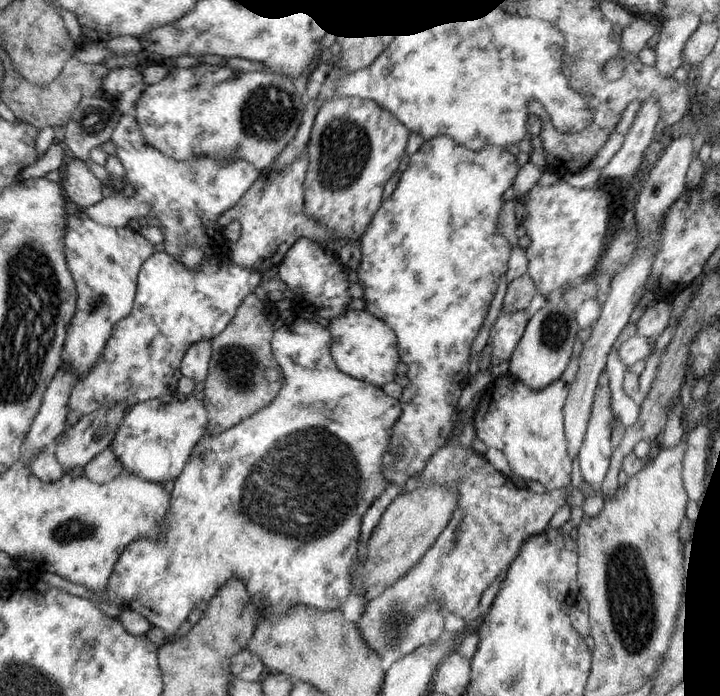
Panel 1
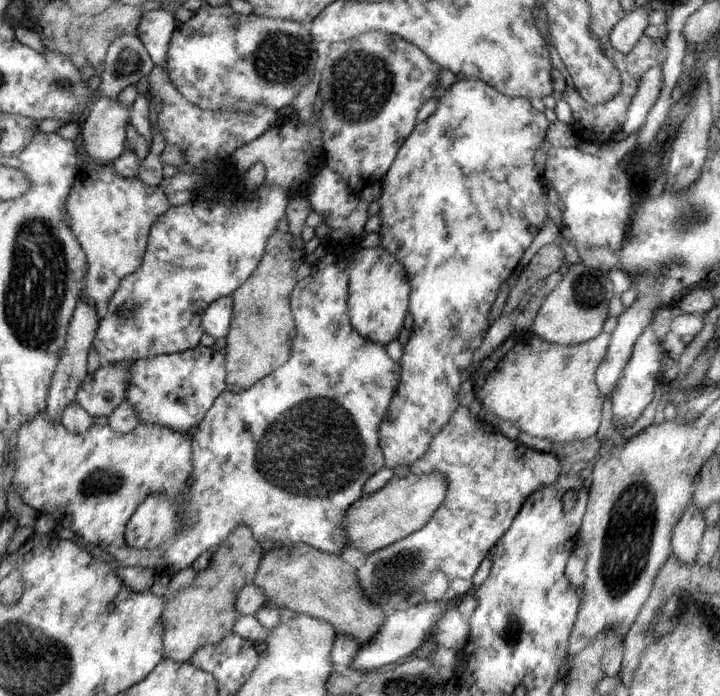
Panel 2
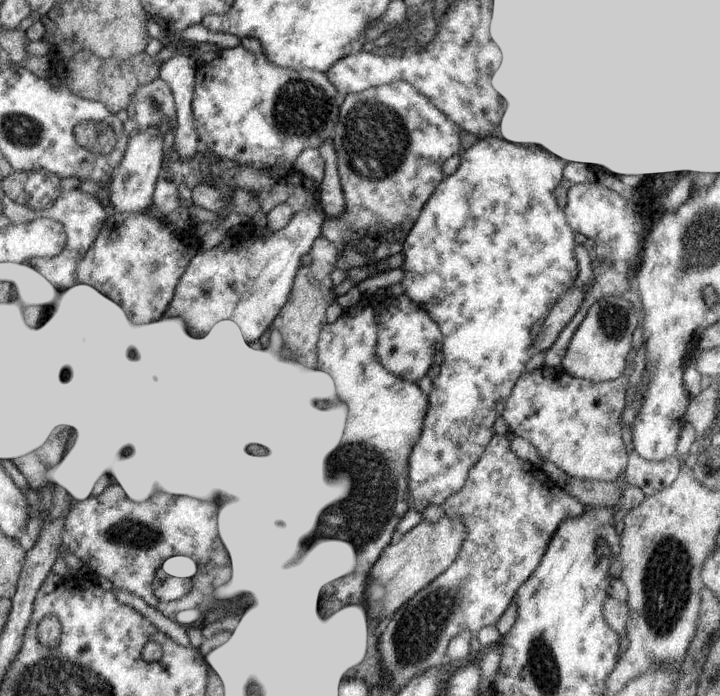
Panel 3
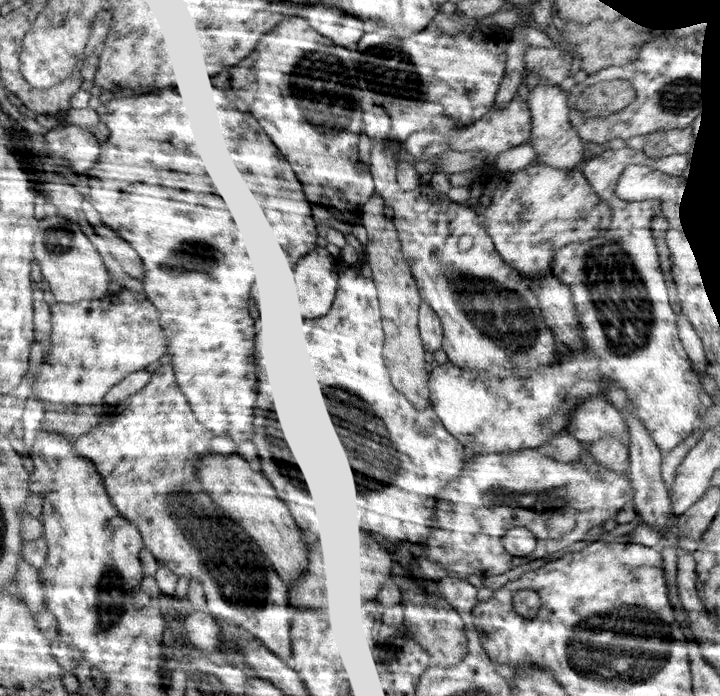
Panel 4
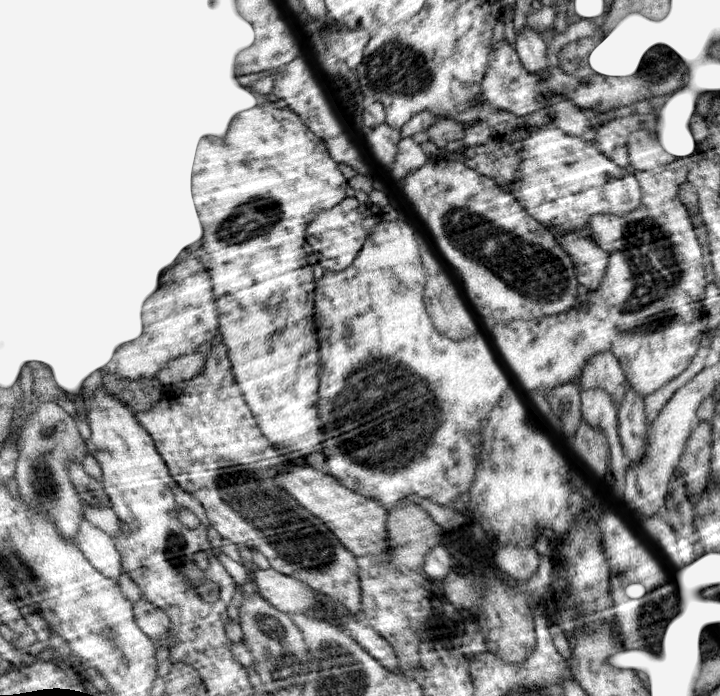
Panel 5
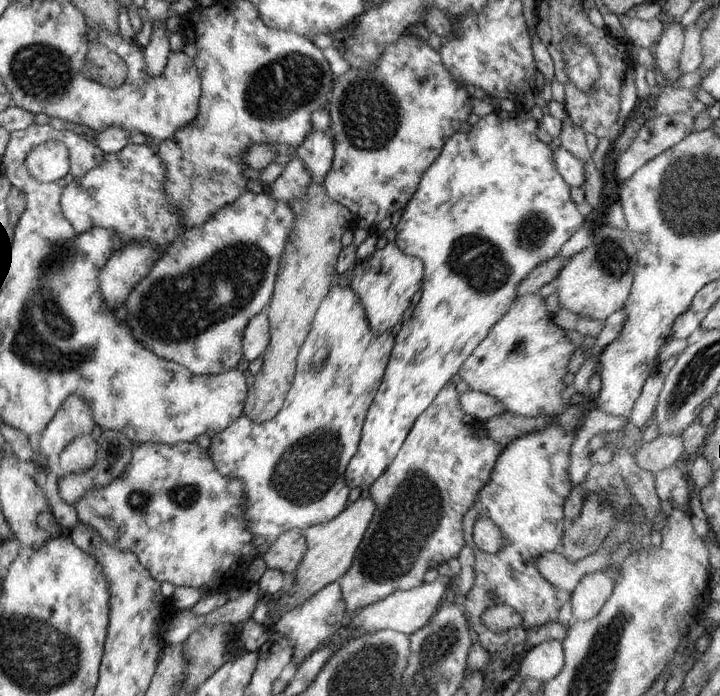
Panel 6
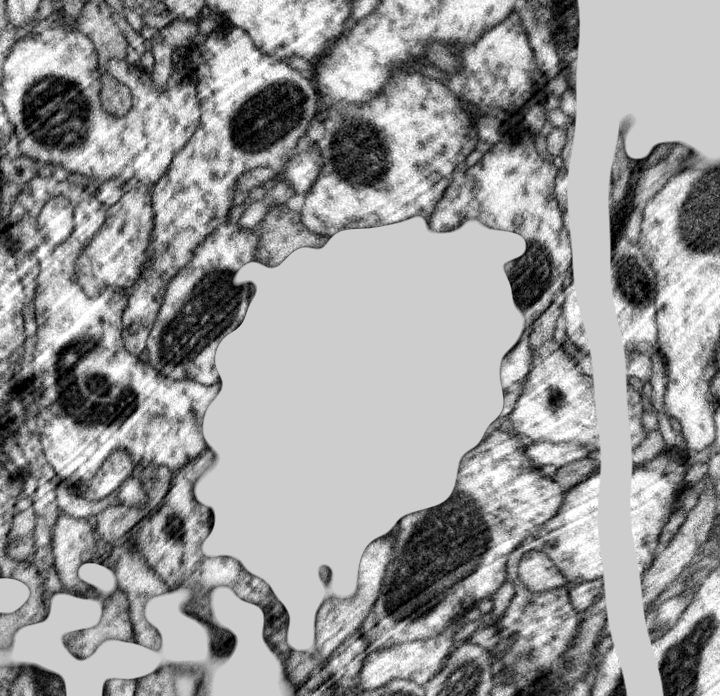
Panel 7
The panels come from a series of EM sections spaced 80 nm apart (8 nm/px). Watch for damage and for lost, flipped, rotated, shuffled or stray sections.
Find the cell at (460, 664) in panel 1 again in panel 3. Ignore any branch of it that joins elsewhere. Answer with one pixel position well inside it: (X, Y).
(464, 684)

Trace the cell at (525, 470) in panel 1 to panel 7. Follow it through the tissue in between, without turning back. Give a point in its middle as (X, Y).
(564, 406)

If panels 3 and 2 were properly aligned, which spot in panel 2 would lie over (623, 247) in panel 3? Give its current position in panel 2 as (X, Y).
(605, 217)

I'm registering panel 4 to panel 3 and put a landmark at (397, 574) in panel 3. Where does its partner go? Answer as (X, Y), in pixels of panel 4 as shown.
(257, 506)

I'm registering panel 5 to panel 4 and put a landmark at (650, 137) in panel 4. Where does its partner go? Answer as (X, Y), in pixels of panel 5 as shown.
(645, 100)

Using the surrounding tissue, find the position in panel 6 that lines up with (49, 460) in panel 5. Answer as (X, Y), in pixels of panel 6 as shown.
(616, 518)

